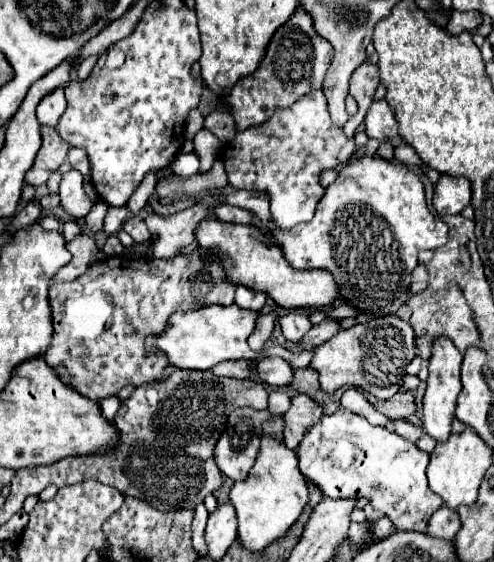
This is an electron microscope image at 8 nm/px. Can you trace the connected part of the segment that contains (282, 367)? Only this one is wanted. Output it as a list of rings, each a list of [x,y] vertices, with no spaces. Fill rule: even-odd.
[[[264,357],[256,365],[262,383],[272,387],[286,387],[292,383],[292,365],[282,357]]]

